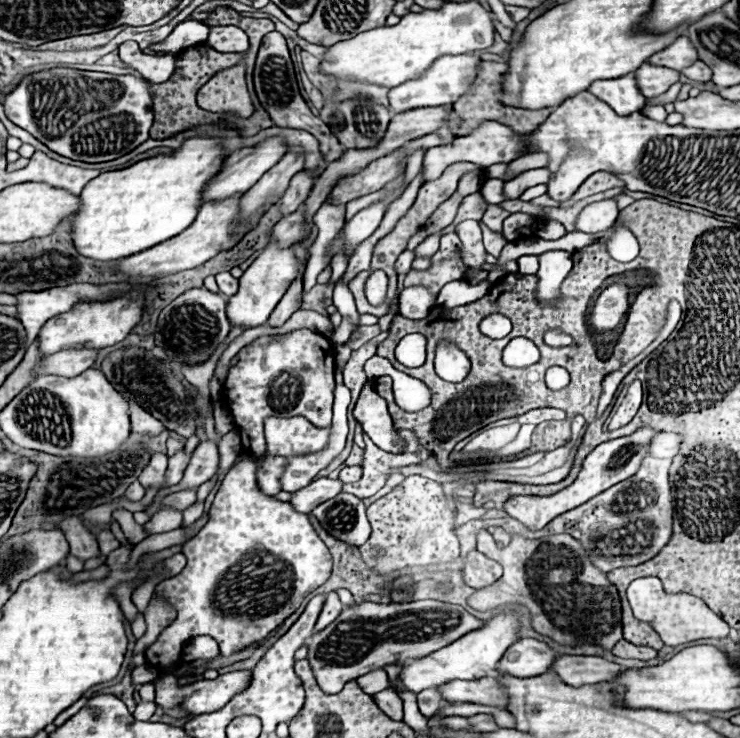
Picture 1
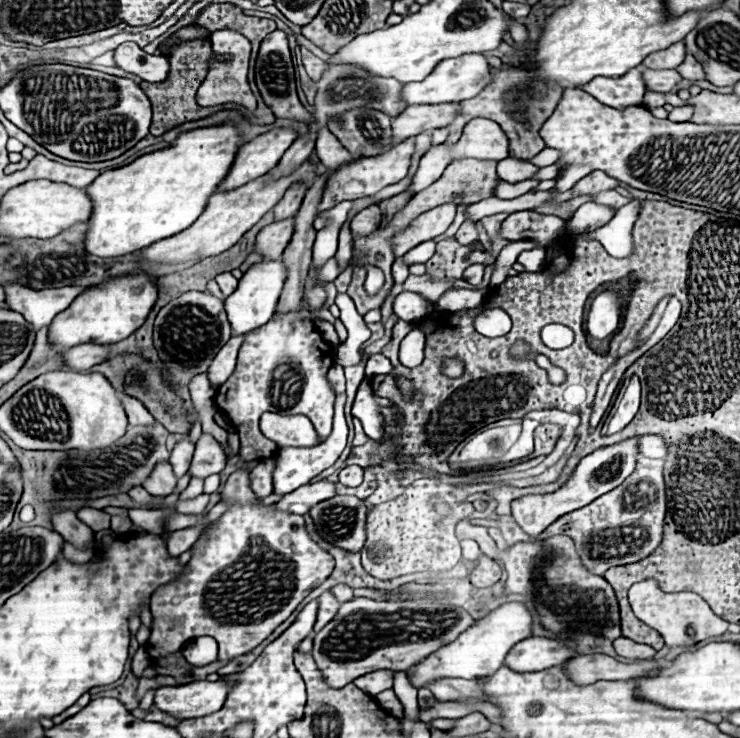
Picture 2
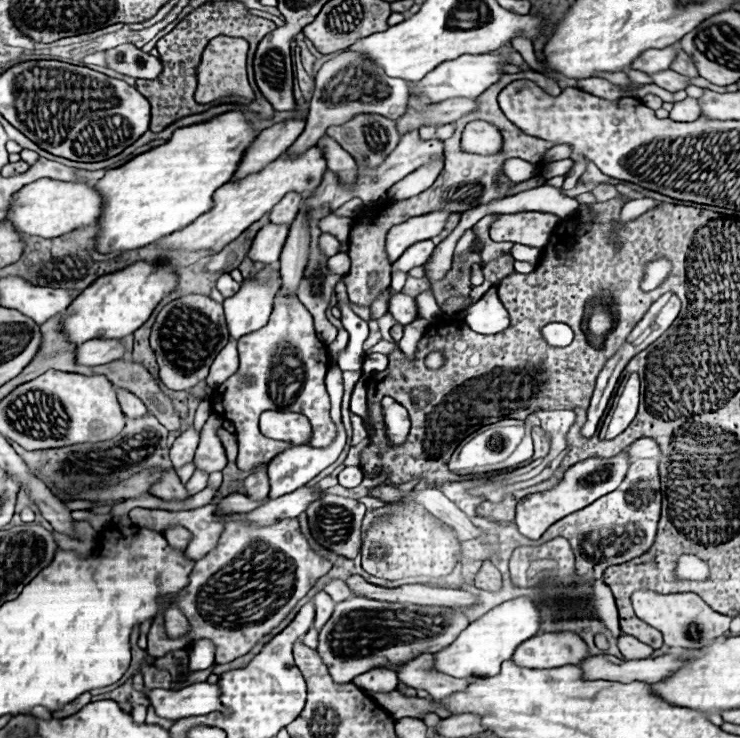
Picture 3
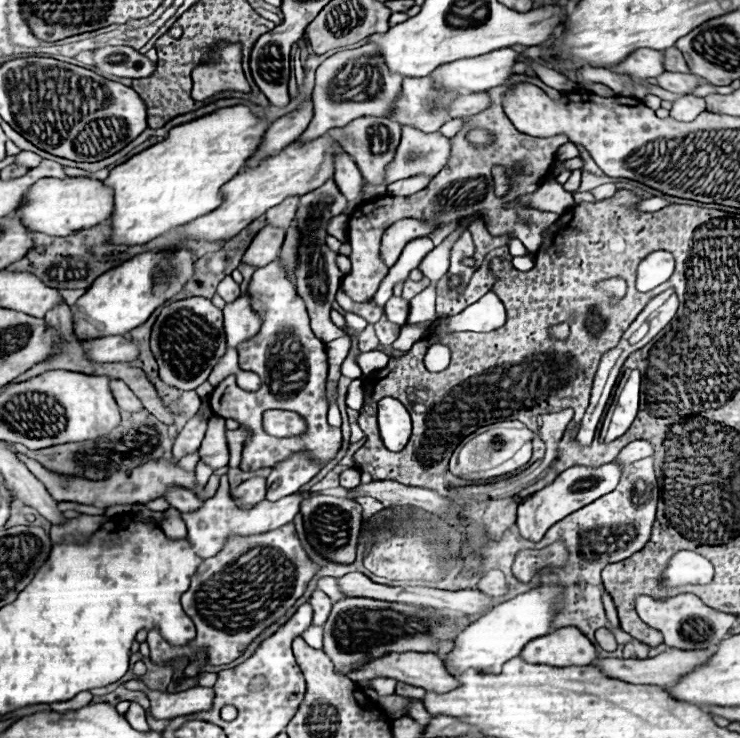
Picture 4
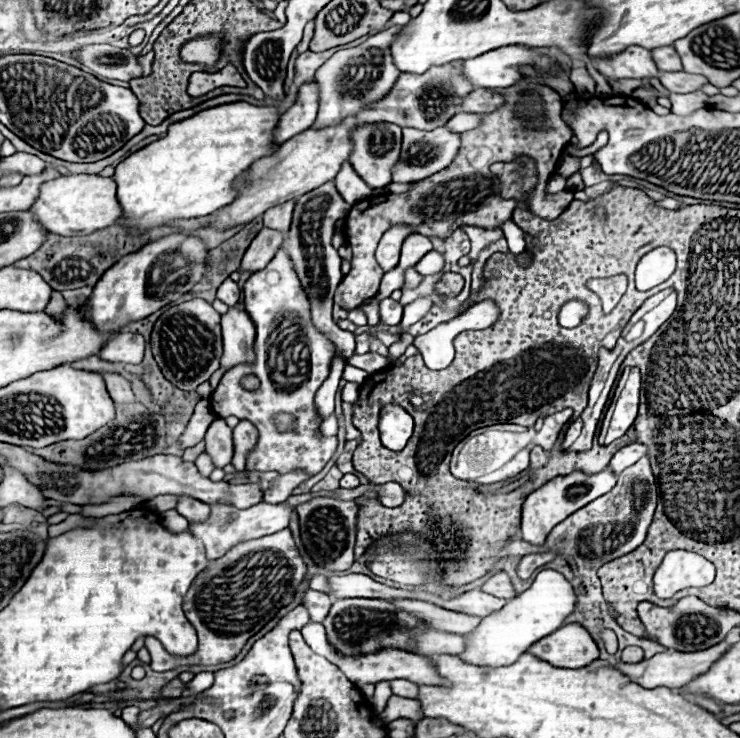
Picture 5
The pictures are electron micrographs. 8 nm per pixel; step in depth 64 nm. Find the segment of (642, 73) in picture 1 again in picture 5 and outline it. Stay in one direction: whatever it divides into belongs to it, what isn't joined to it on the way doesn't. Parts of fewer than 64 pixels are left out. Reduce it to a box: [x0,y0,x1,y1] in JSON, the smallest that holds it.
[660,72,708,94]

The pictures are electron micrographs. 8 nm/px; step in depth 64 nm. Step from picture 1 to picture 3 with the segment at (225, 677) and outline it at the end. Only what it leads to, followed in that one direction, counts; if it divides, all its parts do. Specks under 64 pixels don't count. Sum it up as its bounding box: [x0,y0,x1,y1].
[148,682,229,720]

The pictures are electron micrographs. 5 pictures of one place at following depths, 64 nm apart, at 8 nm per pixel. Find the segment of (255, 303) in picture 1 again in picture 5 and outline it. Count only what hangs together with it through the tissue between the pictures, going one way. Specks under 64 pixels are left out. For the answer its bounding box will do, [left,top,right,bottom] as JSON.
[220,304,256,370]

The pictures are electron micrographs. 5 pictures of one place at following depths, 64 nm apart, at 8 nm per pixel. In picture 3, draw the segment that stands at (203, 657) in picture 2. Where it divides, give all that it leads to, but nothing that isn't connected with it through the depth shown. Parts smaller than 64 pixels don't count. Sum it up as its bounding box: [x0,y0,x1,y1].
[188,640,214,672]

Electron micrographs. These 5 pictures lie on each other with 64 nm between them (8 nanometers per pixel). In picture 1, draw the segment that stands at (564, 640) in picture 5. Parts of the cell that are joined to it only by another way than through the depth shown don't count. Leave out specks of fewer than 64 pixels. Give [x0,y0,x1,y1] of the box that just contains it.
[496,638,558,678]

